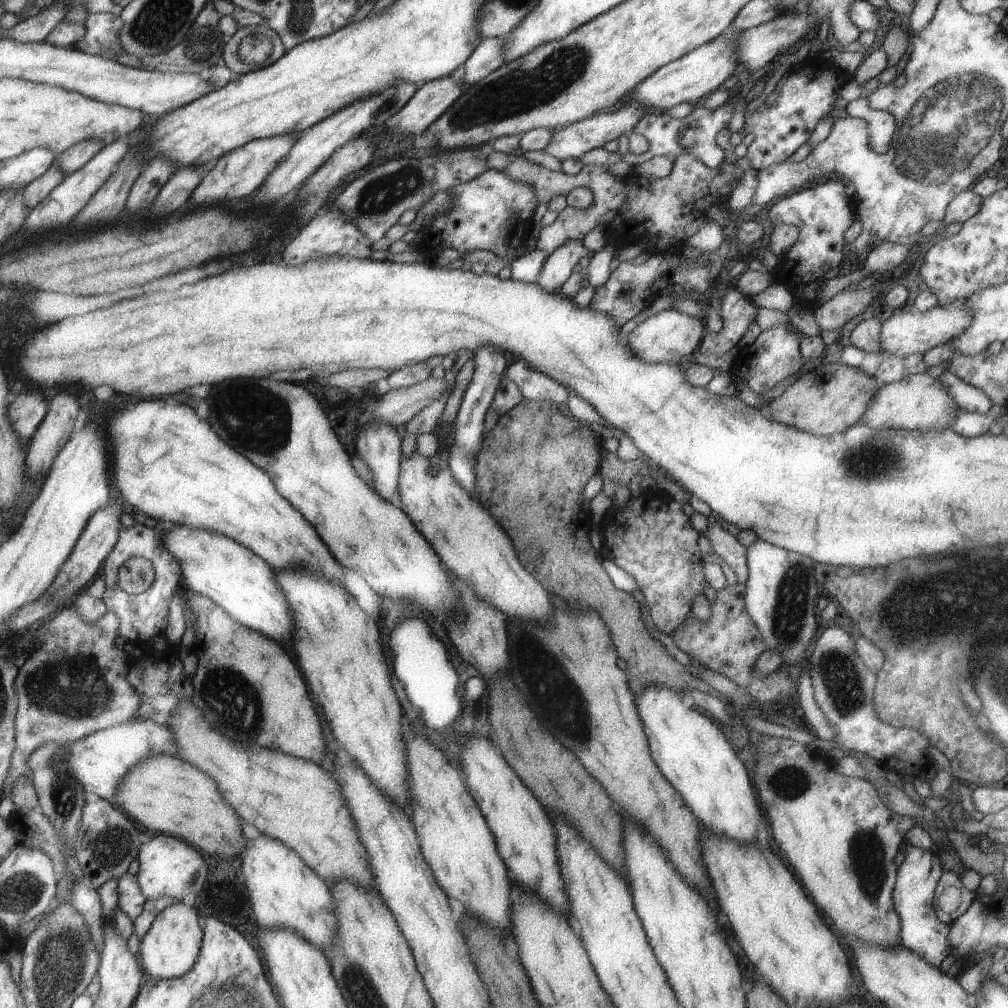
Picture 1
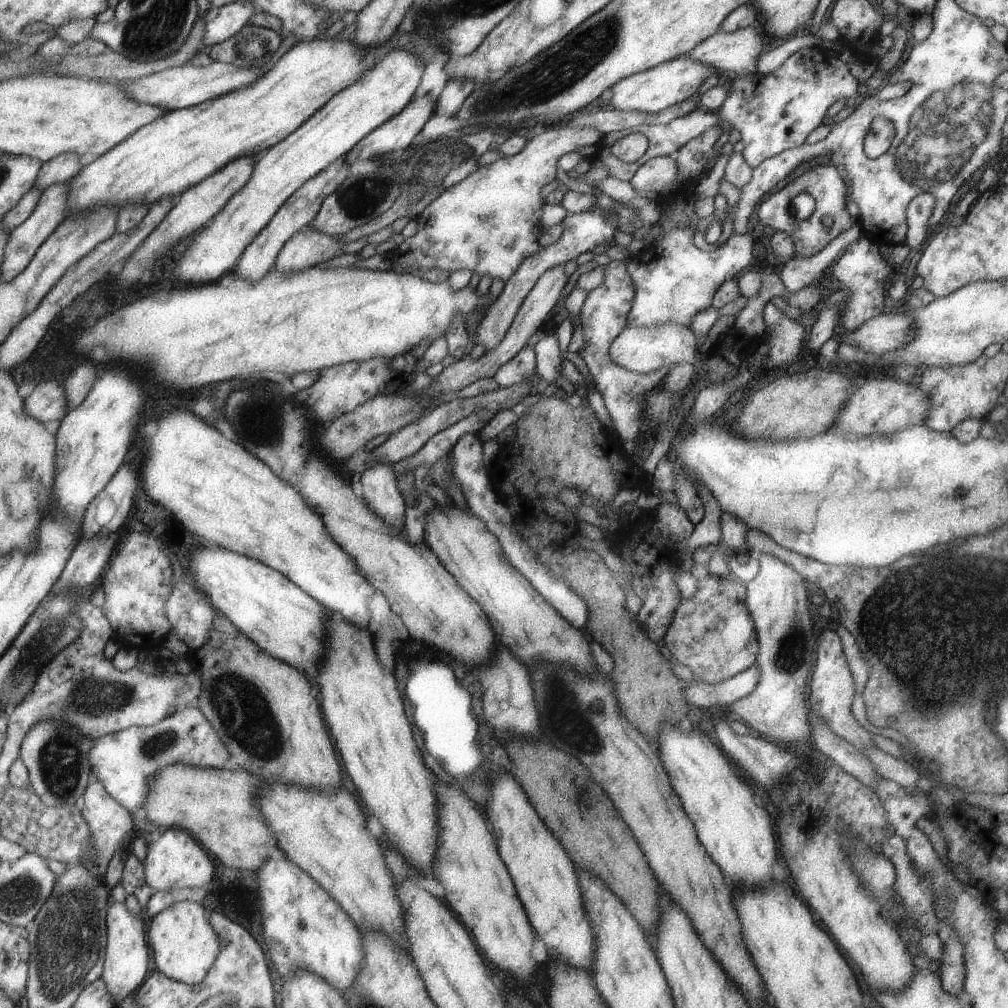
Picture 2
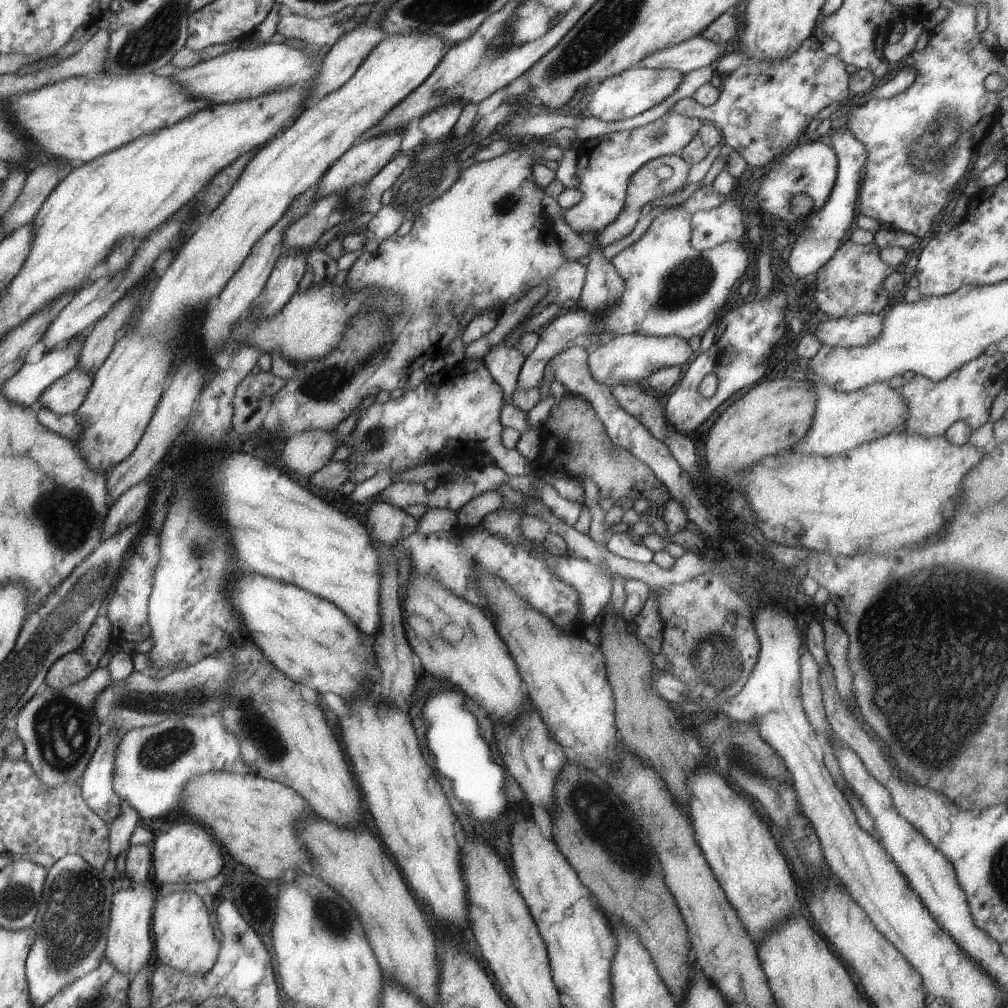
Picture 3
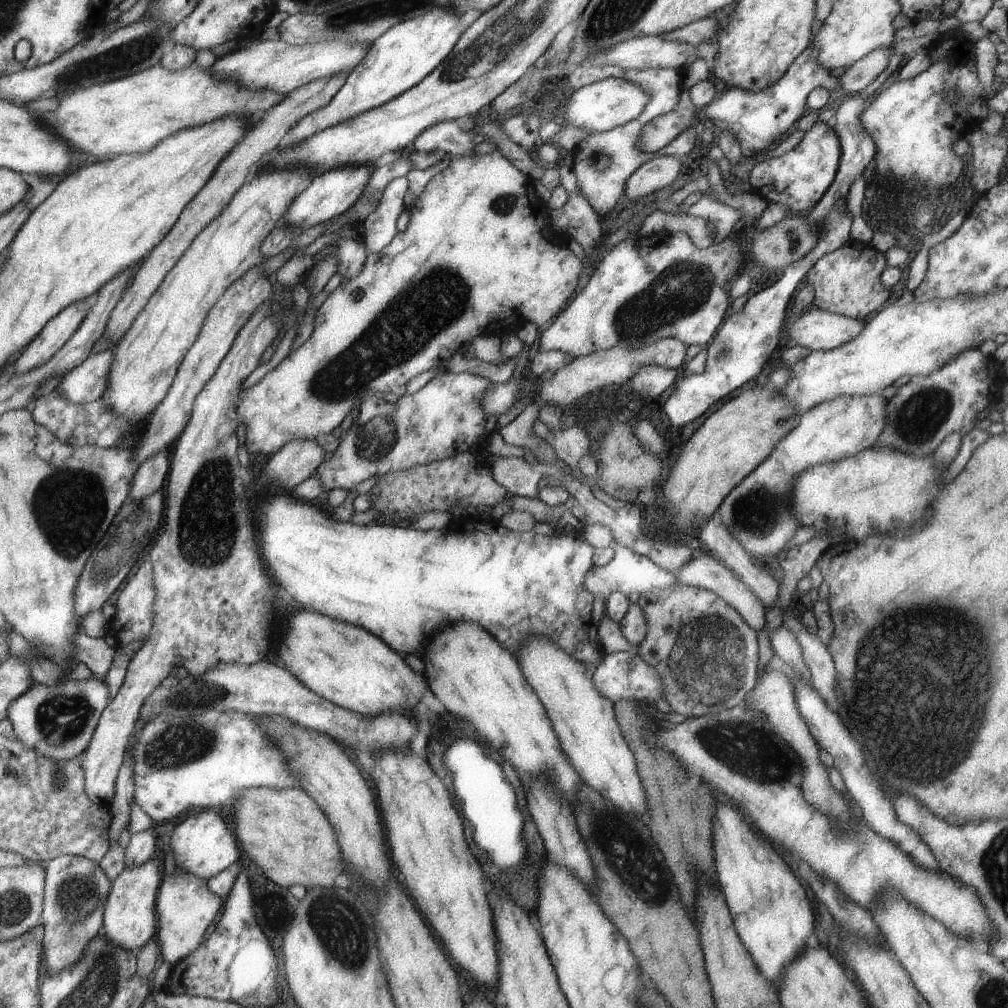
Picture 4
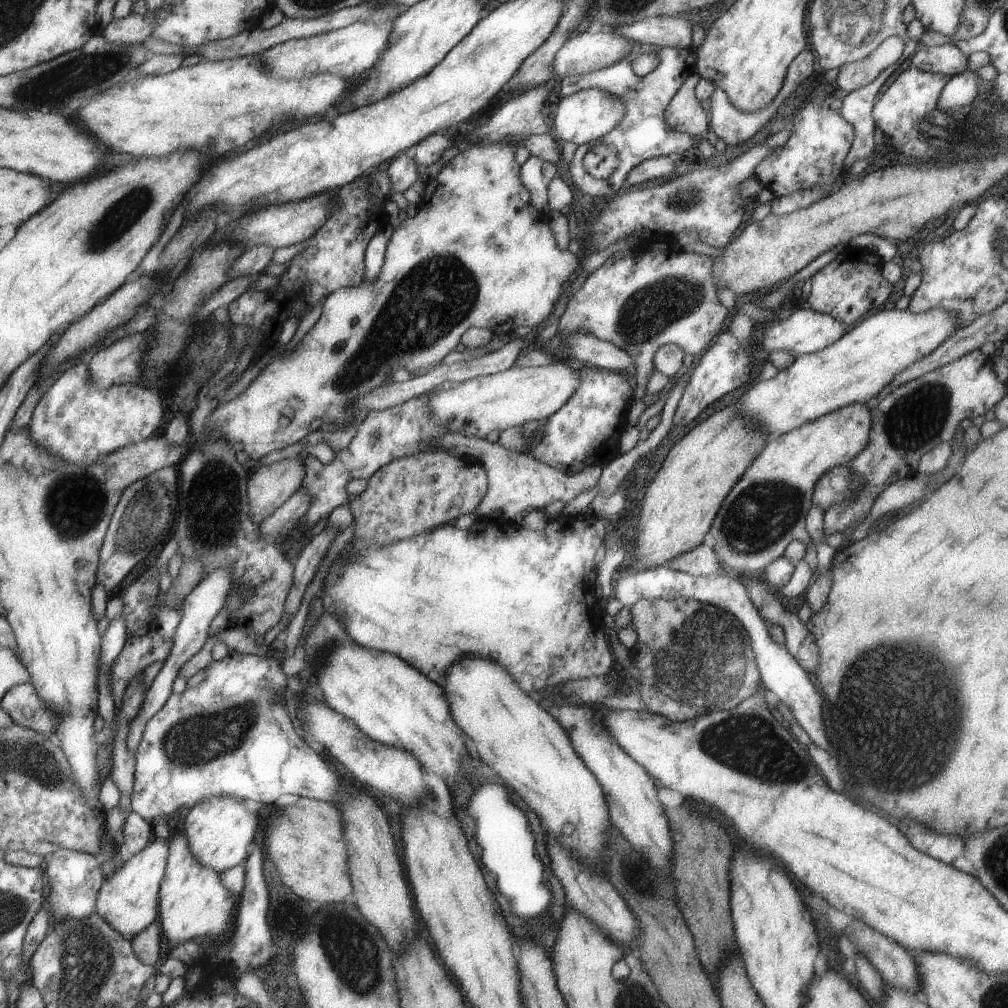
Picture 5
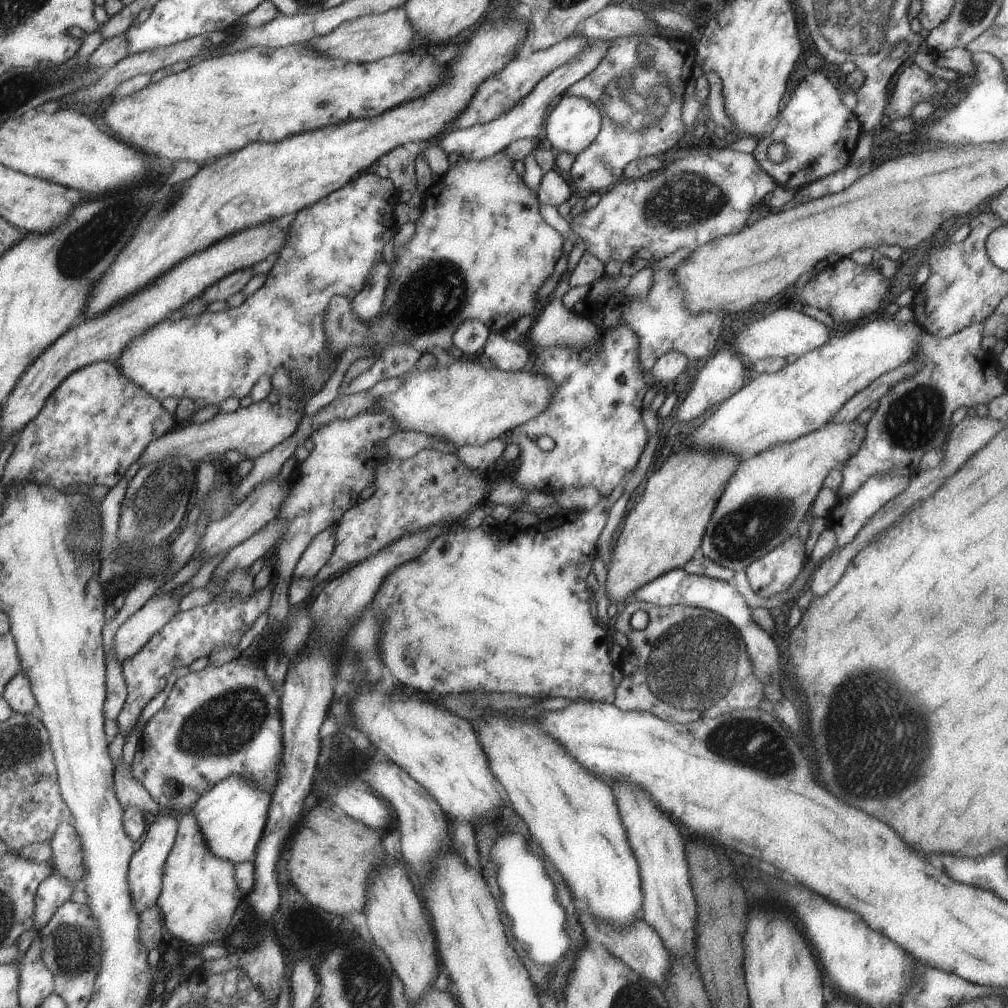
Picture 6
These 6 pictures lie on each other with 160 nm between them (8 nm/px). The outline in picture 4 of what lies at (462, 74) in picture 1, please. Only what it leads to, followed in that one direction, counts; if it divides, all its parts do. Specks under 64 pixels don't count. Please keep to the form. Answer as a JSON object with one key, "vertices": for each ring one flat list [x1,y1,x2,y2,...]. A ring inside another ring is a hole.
{"vertices":[[445,120,437,122,429,128,425,128,415,140,413,148,415,152,443,152,445,156,474,156,470,131,463,132,460,122]]}

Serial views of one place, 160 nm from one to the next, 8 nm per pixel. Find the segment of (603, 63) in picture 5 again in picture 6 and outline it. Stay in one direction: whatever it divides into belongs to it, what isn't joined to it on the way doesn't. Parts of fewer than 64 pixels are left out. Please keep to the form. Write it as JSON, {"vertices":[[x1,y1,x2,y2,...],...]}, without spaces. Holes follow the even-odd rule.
{"vertices":[[585,35,565,38,546,48,545,50,532,51,527,58,513,57,504,67,493,76,488,76,472,96,469,104,460,112,460,115,453,122,453,129,464,129,471,125,488,123,497,118,501,113,507,112,511,106,516,105,544,76,547,76,558,66,571,61,585,47,590,44,590,38]]}

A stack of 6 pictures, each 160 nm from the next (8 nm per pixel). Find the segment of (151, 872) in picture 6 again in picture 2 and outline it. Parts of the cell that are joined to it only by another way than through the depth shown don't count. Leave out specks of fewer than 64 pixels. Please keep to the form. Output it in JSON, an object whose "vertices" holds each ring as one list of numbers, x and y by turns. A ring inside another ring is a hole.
{"vertices":[[111,902,106,912,106,948,103,952,101,980,109,992,112,1004,119,1004,123,998,135,993,147,974,147,938,146,921,142,914,133,916,127,910,125,902]]}

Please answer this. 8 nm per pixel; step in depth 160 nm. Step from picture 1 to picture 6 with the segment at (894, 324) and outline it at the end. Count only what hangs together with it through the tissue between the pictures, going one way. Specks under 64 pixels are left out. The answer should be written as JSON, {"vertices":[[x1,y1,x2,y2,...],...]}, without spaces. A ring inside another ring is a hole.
{"vertices":[[791,306,789,310,777,310,760,320,753,321,750,325,745,326,735,342,730,346,739,354,743,361,750,365,759,359,767,357,787,358,789,354,801,356,818,346,821,346,829,338,829,330,825,324,805,315,799,307]]}

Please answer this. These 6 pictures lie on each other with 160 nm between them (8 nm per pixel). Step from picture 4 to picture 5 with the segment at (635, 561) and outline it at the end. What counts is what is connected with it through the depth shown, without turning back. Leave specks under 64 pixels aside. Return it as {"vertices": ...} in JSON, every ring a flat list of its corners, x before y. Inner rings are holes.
{"vertices":[[622,564,613,574,613,594,623,606,632,606,639,600,673,600,691,599,705,604,711,604,715,608,721,608,737,618,737,622,743,626,743,630,749,636,753,660,760,678,760,684,771,691,779,702,789,708,795,722,807,733,809,739,821,750,835,754,833,746,829,744,825,732,823,732,823,720,821,720,821,706,823,696,811,674,803,671,799,664,789,654,783,644,775,644,768,634,768,624,757,613,755,606,749,600,747,590,738,579,726,577,725,575,713,576,690,576,688,573,677,572,673,568,661,565,657,568,645,568,639,570]]}

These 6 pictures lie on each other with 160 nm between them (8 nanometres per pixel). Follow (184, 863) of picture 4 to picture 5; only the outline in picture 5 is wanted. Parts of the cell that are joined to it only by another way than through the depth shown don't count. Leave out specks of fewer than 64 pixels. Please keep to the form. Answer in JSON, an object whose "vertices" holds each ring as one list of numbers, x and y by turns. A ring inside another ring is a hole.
{"vertices":[[211,796,189,809,183,822,183,833,189,844,191,856,216,872,236,866,247,856,247,848,261,828,262,817,249,802,235,800,229,796]]}

